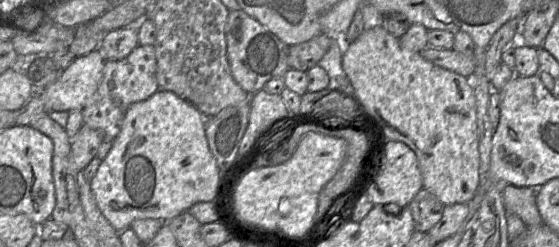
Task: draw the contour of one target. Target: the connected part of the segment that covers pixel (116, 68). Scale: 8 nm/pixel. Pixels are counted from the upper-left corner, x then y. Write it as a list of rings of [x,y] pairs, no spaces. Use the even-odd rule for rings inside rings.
[[[138,45],[124,59],[105,61],[98,88],[82,110],[83,124],[102,132],[105,140],[113,141],[121,130],[128,108],[148,99],[159,89],[156,72],[154,45]]]

